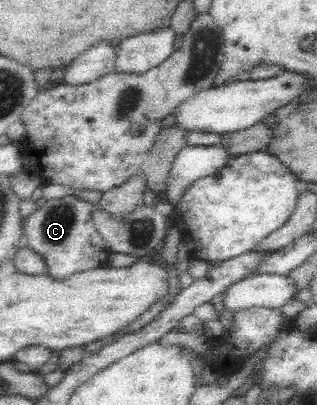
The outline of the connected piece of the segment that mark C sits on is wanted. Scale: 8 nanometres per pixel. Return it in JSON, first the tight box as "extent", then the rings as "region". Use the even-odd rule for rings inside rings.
{"extent":[22,193,109,278],"region":[[[71,193],[63,198],[46,200],[42,207],[31,213],[22,224],[27,236],[27,247],[35,250],[46,261],[49,276],[67,278],[83,270],[105,266],[109,253],[105,238],[93,221],[98,203],[83,200]]]}

